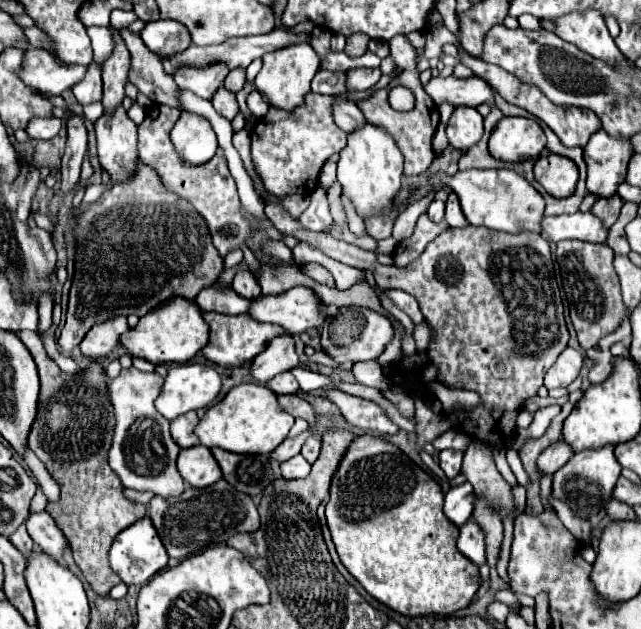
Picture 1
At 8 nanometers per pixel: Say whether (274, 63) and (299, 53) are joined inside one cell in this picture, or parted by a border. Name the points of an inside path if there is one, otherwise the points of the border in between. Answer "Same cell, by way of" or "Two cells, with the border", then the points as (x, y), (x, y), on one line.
Same cell, by way of (286, 54)

